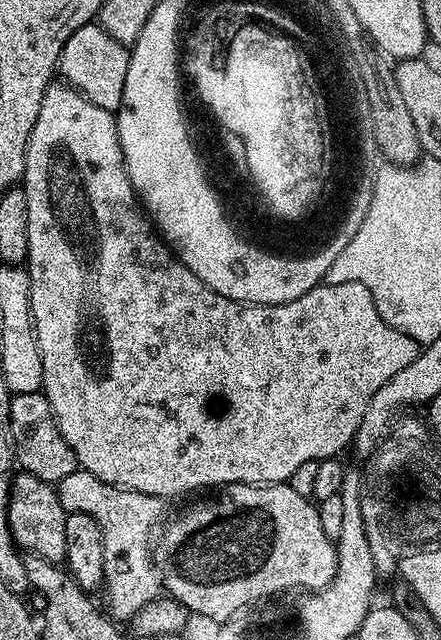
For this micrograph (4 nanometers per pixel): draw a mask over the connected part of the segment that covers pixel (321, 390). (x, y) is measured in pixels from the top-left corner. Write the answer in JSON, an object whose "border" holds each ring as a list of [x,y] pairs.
{"border":[[[53,82],[49,86],[48,92],[42,97],[42,107],[38,109],[38,121],[34,121],[34,129],[30,133],[30,141],[26,145],[26,169],[24,170],[22,186],[26,193],[26,221],[28,222],[28,232],[30,233],[26,266],[28,268],[28,280],[30,281],[32,324],[36,330],[36,340],[38,341],[38,349],[42,357],[42,377],[44,378],[42,390],[44,396],[50,401],[52,412],[62,437],[66,437],[70,449],[74,449],[74,457],[77,464],[83,470],[94,473],[94,477],[98,477],[107,483],[113,483],[116,487],[125,487],[131,491],[146,493],[147,495],[169,497],[168,495],[184,495],[187,491],[198,490],[199,487],[216,487],[215,489],[220,489],[229,483],[258,483],[261,485],[266,483],[288,483],[291,474],[294,473],[294,469],[298,468],[298,465],[303,465],[306,461],[320,462],[321,459],[339,456],[341,454],[339,451],[347,443],[349,446],[355,440],[358,425],[362,425],[362,417],[366,413],[374,393],[378,393],[378,389],[382,389],[382,385],[386,385],[386,381],[390,381],[390,377],[394,377],[394,373],[406,369],[406,365],[410,365],[410,361],[414,361],[420,355],[421,344],[415,343],[410,337],[406,337],[406,333],[402,333],[398,329],[391,327],[386,321],[382,321],[382,317],[374,305],[374,297],[370,297],[370,289],[366,289],[366,285],[361,283],[343,283],[337,287],[321,285],[302,293],[302,297],[298,297],[294,301],[273,303],[271,305],[239,303],[230,297],[222,297],[222,293],[214,293],[214,289],[210,289],[210,285],[206,285],[198,277],[194,277],[194,273],[190,273],[190,269],[186,269],[184,262],[172,254],[172,248],[160,238],[151,218],[146,214],[140,200],[137,199],[136,191],[132,187],[128,170],[124,164],[124,154],[122,153],[122,145],[118,137],[115,114],[102,109],[98,105],[94,105],[86,96],[81,95],[79,91],[75,91],[63,82]]]}

